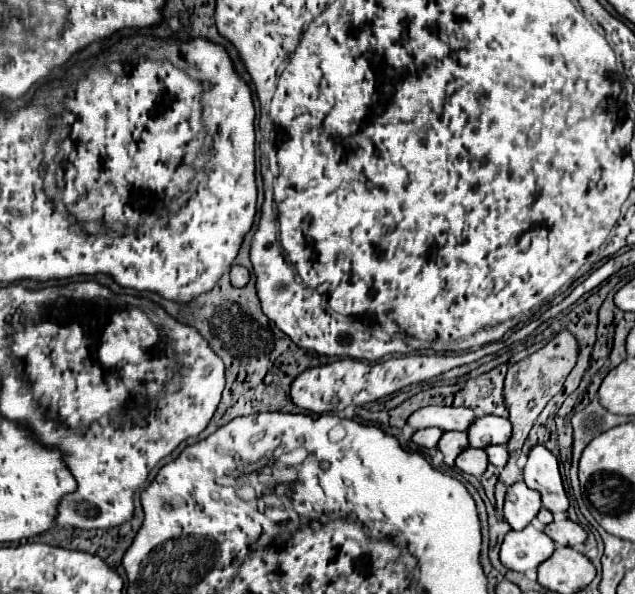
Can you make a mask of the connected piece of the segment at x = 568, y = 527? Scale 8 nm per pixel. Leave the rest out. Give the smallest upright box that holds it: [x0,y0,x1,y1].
[545,520,587,548]

